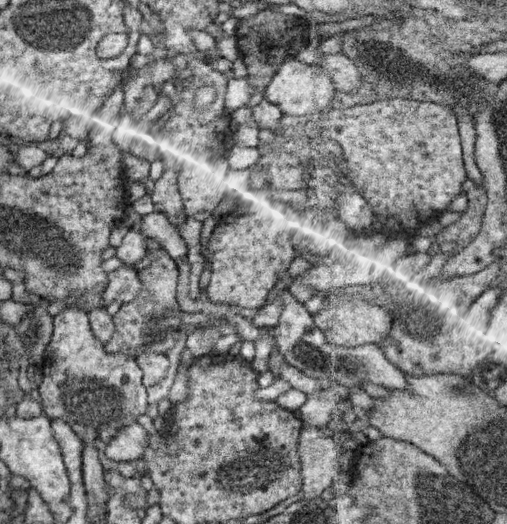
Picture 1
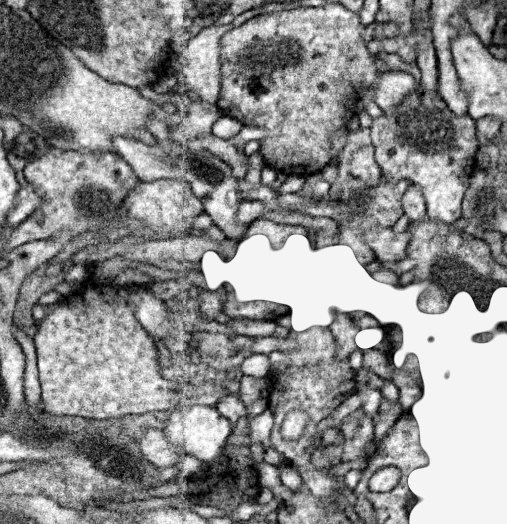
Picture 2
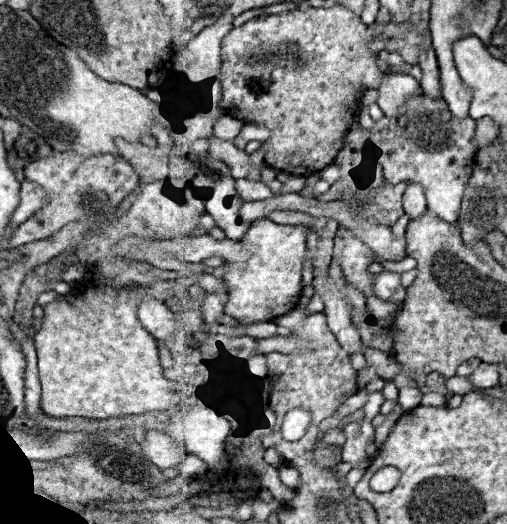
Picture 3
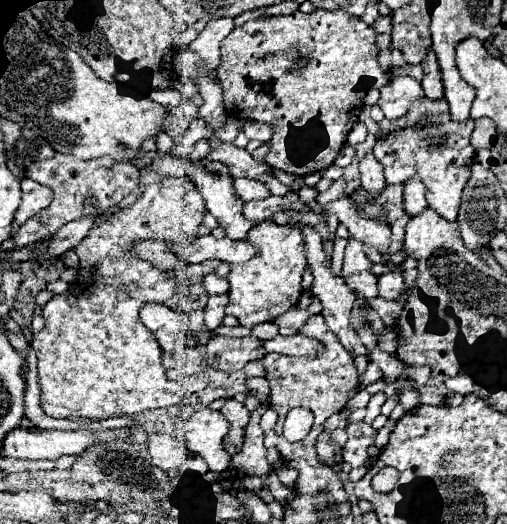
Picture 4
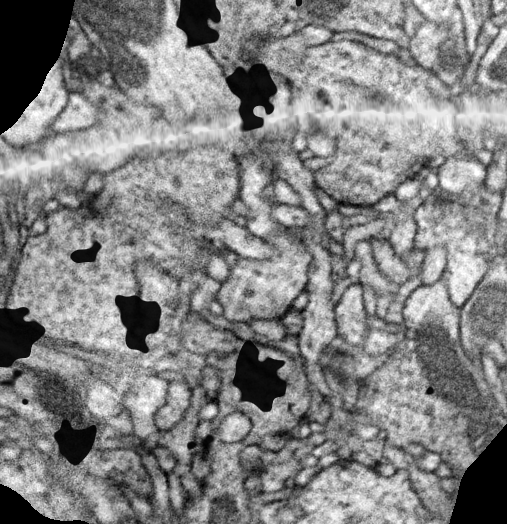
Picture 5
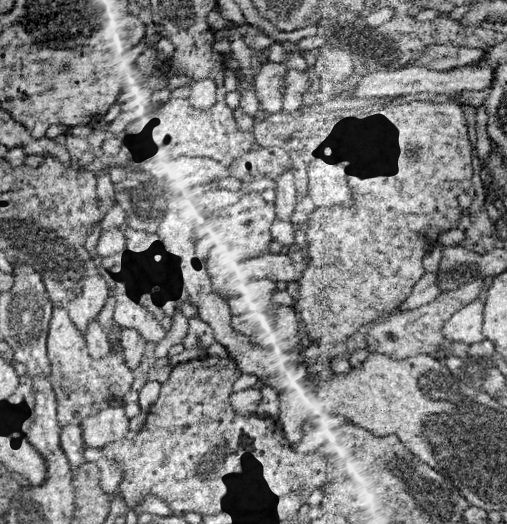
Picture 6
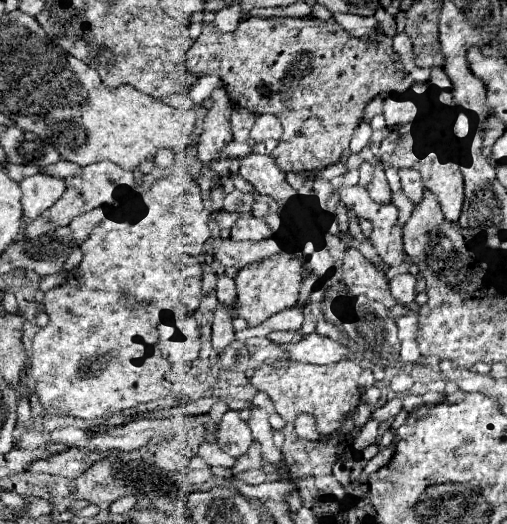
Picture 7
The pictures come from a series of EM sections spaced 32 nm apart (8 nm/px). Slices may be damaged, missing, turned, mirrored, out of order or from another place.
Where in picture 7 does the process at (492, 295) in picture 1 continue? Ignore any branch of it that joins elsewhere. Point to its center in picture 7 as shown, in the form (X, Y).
(40, 191)

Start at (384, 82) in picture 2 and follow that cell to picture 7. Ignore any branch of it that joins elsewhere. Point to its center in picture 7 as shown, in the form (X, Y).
(404, 108)

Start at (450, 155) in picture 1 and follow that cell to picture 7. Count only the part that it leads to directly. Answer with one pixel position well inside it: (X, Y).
(101, 355)

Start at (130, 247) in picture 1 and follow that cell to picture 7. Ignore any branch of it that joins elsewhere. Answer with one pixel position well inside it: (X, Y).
(404, 287)

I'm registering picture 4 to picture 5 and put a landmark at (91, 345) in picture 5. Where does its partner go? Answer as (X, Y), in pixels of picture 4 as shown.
(135, 408)

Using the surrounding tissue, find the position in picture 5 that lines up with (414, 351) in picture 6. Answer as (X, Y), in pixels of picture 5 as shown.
(138, 110)

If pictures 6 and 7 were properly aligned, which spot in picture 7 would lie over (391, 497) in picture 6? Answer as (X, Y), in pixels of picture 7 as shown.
(111, 23)

